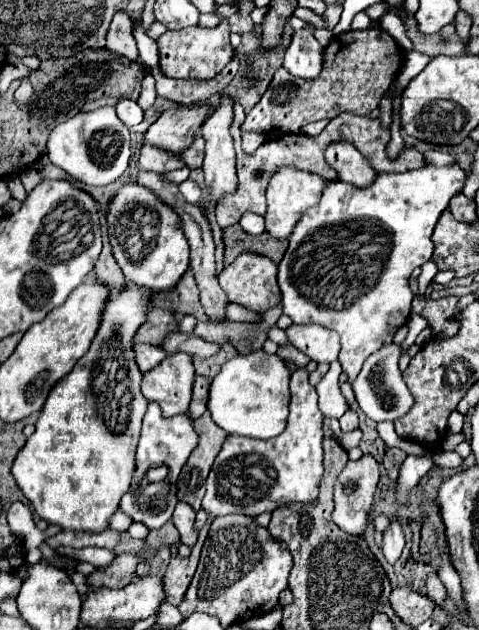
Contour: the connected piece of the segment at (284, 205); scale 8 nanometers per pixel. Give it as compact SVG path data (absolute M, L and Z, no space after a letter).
M278 167L276 173L272 175L268 189L266 189L266 199L268 199L268 211L266 211L266 231L278 239L286 239L294 227L294 223L302 217L302 213L308 207L314 207L318 199L322 197L322 187L326 181L318 179L318 175L308 173L308 171L298 171L294 167Z

